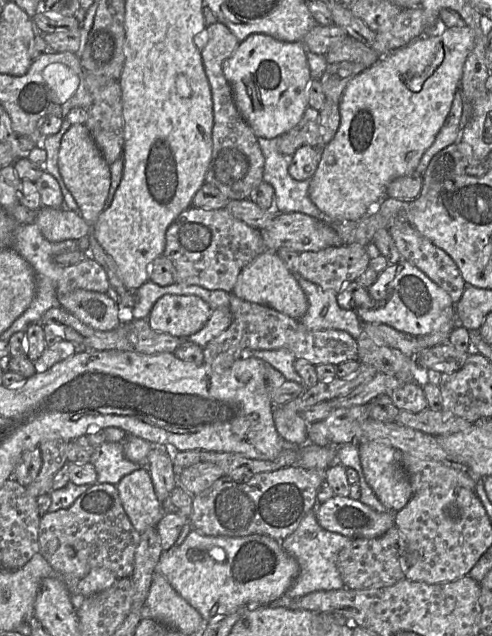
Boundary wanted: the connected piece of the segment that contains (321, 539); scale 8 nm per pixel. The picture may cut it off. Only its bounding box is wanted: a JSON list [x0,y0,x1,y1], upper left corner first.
[281,509,352,599]

